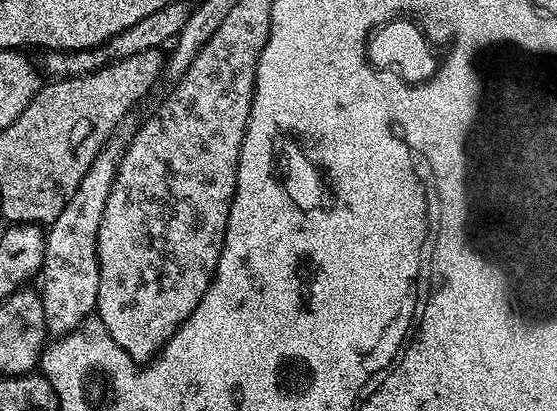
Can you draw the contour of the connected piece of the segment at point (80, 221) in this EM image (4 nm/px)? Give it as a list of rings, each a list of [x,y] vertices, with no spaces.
[[[109,141],[100,155],[90,164],[78,192],[70,196],[70,204],[47,227],[44,240],[44,283],[38,286],[43,304],[45,331],[54,338],[63,337],[80,328],[95,311],[98,296],[98,256],[96,237],[102,224],[102,212],[110,196],[110,188],[120,167],[121,143]]]

